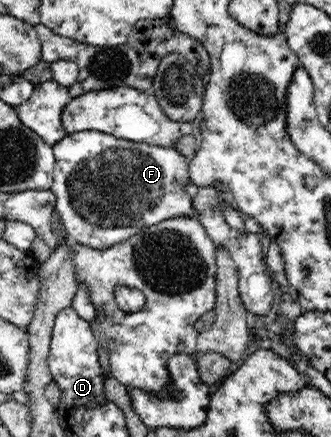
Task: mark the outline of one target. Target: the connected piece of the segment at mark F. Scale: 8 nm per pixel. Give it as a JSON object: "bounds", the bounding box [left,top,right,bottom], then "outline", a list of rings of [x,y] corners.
{"bounds":[50,131,200,250],"outline":[[[81,131],[61,138],[52,148],[55,165],[50,190],[57,198],[55,213],[65,234],[76,243],[99,250],[123,242],[159,222],[200,216],[193,205],[197,185],[191,180],[190,164],[174,147],[137,143],[99,131]]]}

